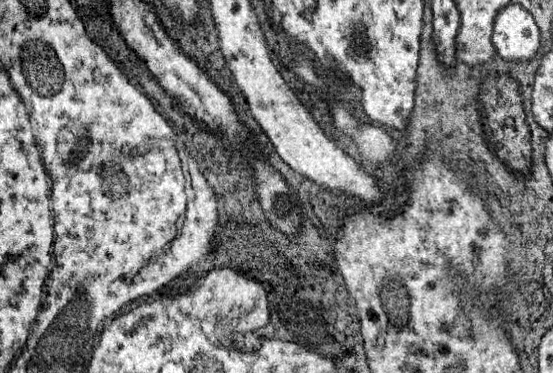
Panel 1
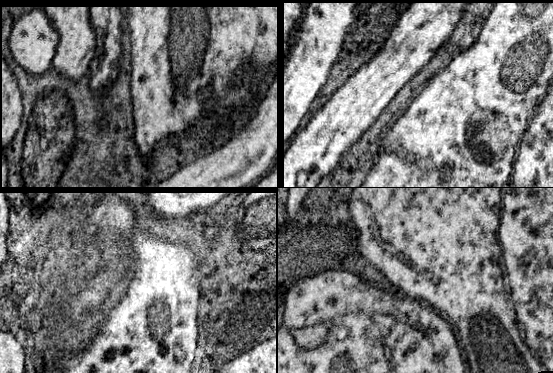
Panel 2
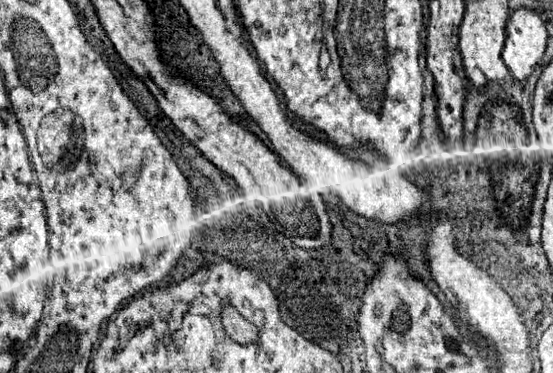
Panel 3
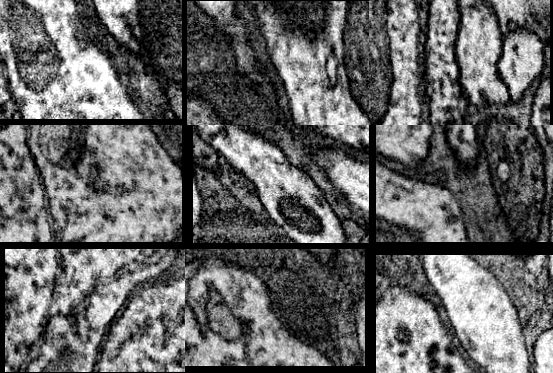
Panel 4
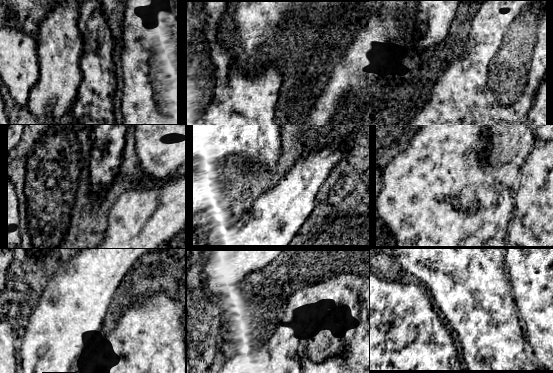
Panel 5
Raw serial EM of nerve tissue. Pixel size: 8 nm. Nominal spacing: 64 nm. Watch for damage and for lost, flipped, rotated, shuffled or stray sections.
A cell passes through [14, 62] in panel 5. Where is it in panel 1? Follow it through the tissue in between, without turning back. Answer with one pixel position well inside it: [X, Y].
[516, 35]

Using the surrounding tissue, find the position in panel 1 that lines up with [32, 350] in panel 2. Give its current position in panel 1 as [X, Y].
[527, 343]

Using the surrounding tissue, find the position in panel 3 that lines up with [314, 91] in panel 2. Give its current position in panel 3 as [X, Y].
[234, 93]

